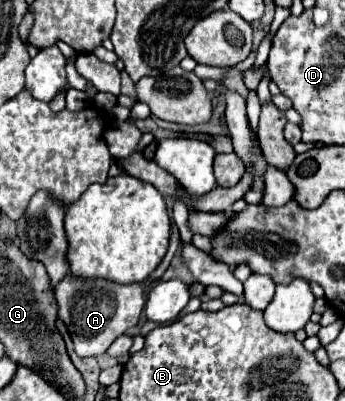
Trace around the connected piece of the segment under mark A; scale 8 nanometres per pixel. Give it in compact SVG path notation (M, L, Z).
M67 274L55 286L57 318L67 326L75 352L79 358L101 356L125 330L137 326L141 310L145 306L145 286L143 284L117 284L101 278L75 278Z

